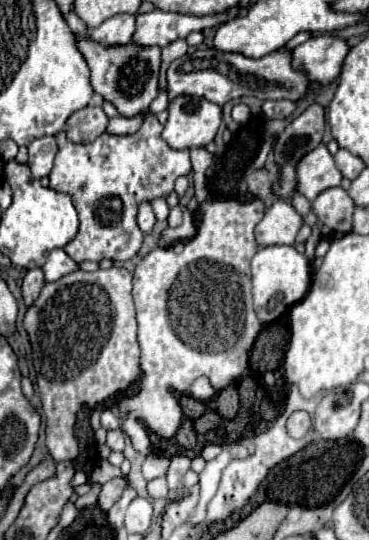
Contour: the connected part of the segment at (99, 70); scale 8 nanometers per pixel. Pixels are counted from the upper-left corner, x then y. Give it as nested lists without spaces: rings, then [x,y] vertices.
[[[75,34],[77,48],[85,56],[91,70],[91,84],[103,100],[111,102],[121,116],[133,118],[145,114],[153,98],[157,96],[157,80],[159,80],[159,64],[161,64],[161,48],[141,48],[139,44],[115,44],[113,48],[105,48],[97,44],[89,36],[83,38]]]

